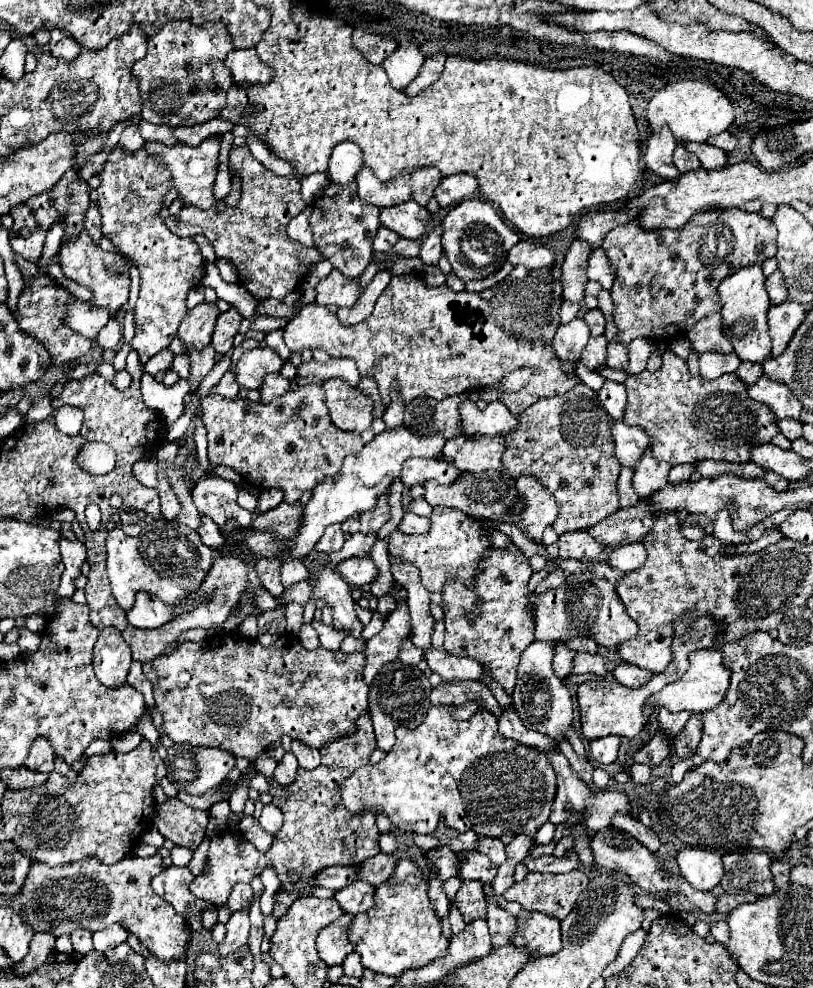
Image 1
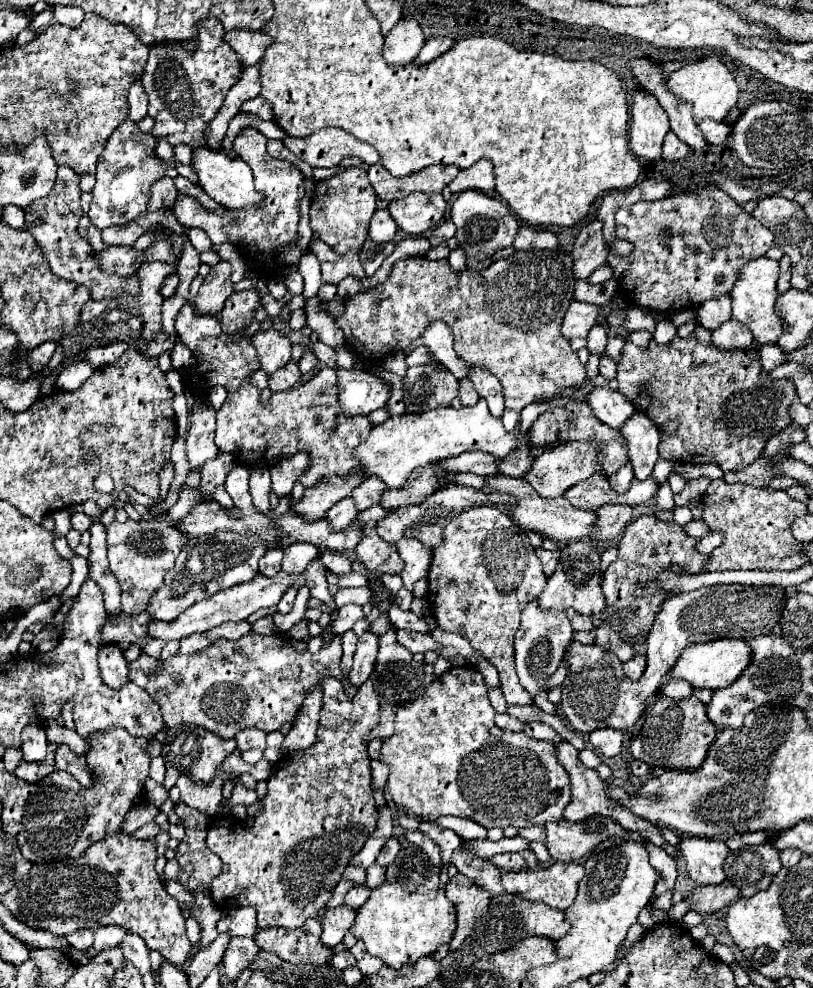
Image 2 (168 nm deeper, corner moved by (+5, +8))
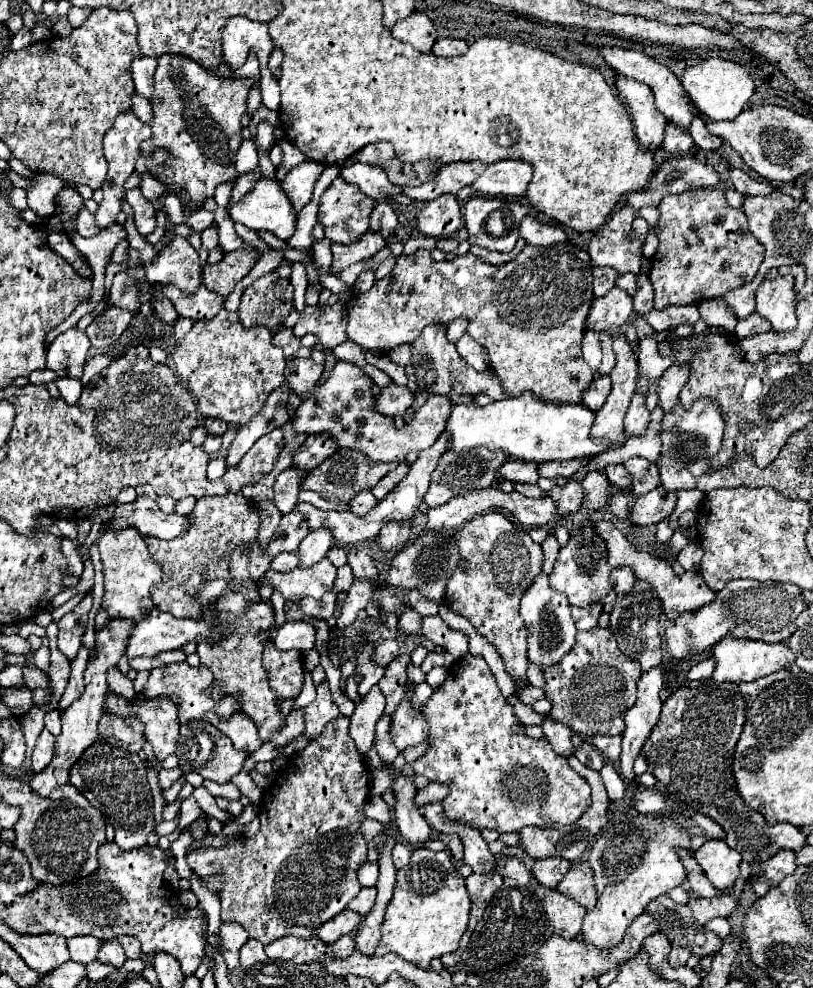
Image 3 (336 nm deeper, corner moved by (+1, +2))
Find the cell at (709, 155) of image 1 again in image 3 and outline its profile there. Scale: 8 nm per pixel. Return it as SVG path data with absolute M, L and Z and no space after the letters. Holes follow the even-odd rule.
M600 48L600 54L604 56L604 60L622 76L626 78L634 78L638 82L644 82L652 88L654 98L656 98L656 108L660 114L666 116L666 120L670 120L672 124L676 124L680 130L688 130L692 118L694 118L694 110L692 110L692 100L688 98L686 90L682 88L680 80L674 76L674 72L670 68L666 68L664 64L658 64L656 60L652 60L650 56L638 52L638 50L624 50L624 48Z

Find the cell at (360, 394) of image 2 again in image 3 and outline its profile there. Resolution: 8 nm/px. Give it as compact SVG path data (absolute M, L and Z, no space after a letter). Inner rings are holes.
M384 386L380 394L374 396L374 410L384 416L402 416L406 408L412 406L412 394L406 386Z

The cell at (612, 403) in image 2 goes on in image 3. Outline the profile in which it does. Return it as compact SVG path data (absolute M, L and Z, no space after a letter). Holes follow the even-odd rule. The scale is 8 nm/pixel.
M602 376L602 378L594 380L592 386L588 386L588 390L584 392L582 404L586 408L590 408L592 412L598 412L602 408L602 404L606 402L608 394L610 394L610 378L608 376Z

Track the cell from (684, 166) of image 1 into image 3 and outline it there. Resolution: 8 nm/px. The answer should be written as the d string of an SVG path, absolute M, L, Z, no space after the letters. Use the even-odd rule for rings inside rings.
M668 124L662 148L666 152L670 152L670 154L688 154L694 148L694 142L692 142L692 138L690 138L688 132L682 132L676 126Z

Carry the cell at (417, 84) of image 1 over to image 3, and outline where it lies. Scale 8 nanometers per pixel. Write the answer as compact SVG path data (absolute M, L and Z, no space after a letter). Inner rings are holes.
M438 38L432 54L434 56L458 56L464 50L468 50L468 44L464 40L454 40L454 38Z

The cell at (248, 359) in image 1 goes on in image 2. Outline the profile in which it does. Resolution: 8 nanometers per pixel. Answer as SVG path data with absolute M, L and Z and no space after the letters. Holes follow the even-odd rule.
M274 328L256 332L252 336L252 344L258 350L258 358L266 374L272 374L282 368L292 356L292 342L288 340L288 336L280 334Z

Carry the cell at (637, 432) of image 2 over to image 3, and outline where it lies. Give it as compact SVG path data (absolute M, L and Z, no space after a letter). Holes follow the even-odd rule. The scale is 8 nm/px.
M634 394L626 420L624 420L624 430L628 436L642 436L648 428L648 416L650 412L644 408L644 396Z

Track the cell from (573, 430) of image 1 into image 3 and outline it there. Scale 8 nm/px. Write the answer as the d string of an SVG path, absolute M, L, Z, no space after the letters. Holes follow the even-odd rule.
M634 456L624 462L626 472L632 476L632 492L636 496L642 496L650 490L654 490L660 484L658 478L658 466L654 462L648 462L646 458Z

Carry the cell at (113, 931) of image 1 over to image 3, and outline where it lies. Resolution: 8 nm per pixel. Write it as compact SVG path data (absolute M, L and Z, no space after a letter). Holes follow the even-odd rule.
M114 938L114 940L108 940L102 944L100 952L98 952L98 960L104 962L104 964L114 964L114 966L122 966L126 956L124 956L124 950L120 946L120 942Z

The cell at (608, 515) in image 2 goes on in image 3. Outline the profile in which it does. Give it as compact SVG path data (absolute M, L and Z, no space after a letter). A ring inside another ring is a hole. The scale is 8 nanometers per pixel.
M662 486L638 496L630 508L630 522L638 526L658 524L660 520L668 518L676 506L676 494L666 492Z

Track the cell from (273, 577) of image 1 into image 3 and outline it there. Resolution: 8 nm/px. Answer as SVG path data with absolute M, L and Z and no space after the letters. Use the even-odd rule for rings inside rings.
M288 552L288 554L278 554L274 560L272 560L272 570L274 572L288 572L292 568L296 568L298 562L296 562L296 552Z

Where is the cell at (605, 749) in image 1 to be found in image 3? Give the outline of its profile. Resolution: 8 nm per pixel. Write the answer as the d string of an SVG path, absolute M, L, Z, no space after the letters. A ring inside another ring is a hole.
M594 736L594 746L610 762L620 758L620 742L622 742L622 736Z

